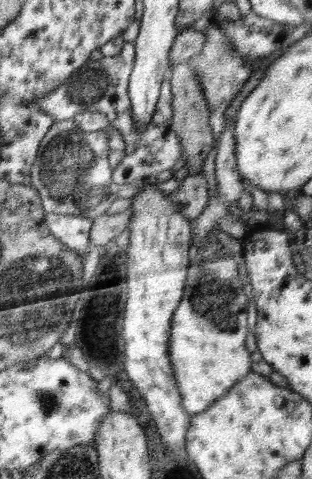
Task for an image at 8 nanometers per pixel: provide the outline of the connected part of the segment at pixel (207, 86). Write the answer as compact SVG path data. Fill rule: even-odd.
M210 26L204 30L206 35L206 42L204 42L204 48L196 54L191 60L196 67L196 74L200 75L200 83L202 83L202 91L204 91L204 97L209 108L209 126L212 129L214 136L214 144L210 153L204 160L202 166L202 175L208 183L208 195L212 196L217 192L216 186L216 175L215 175L215 160L217 154L218 140L220 140L220 132L224 128L225 124L225 110L229 107L232 100L237 96L237 93L241 90L244 84L248 81L252 75L252 64L244 64L240 56L234 56L231 54L230 46L226 41L226 34L224 29L218 26Z

